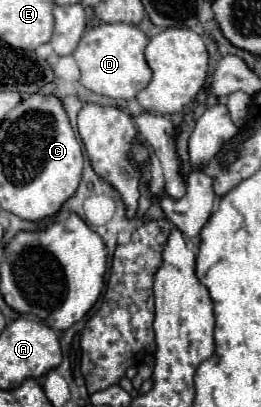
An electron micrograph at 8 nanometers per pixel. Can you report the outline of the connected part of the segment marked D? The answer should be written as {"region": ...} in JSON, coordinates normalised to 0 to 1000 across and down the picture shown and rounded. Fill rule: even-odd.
{"region":[[[387,57],[372,66],[333,71],[280,130],[310,170],[310,209],[402,238],[510,243],[571,209],[586,184],[548,135],[563,101],[563,86],[494,57]]]}

